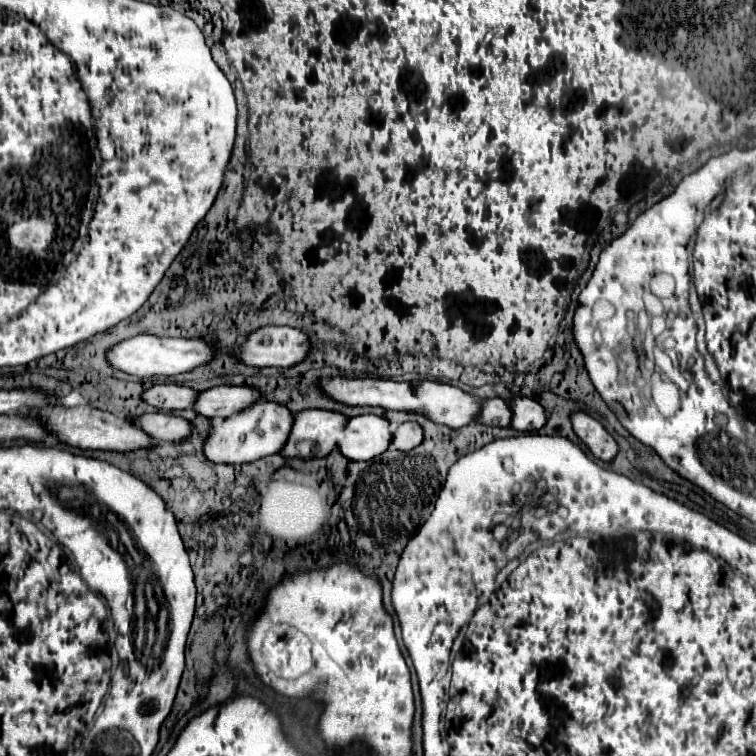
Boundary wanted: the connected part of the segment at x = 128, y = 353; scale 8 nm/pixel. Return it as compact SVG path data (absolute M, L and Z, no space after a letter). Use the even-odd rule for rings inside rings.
M138 334L134 338L122 340L106 350L106 360L112 368L122 370L126 374L138 376L138 378L152 378L152 376L176 376L188 370L194 370L196 366L206 364L212 358L214 350L208 340L202 338L160 338L152 334Z

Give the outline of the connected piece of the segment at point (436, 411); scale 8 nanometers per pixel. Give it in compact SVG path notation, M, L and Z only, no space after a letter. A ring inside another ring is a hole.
M434 380L412 382L412 392L416 394L416 406L410 412L432 418L432 422L440 422L444 426L462 428L472 424L480 410L480 400L476 396L450 384Z

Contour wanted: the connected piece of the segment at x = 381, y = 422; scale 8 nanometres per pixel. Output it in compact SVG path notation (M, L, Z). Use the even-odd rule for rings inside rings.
M356 416L350 418L336 450L348 460L372 460L382 454L392 440L388 420L378 416Z

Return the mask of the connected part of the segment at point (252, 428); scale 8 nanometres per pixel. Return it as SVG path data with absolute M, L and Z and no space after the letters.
M254 402L252 406L240 410L240 414L230 414L228 418L212 418L210 430L202 444L202 454L212 464L248 464L276 454L288 438L292 420L294 416L288 412L288 408L276 402Z

